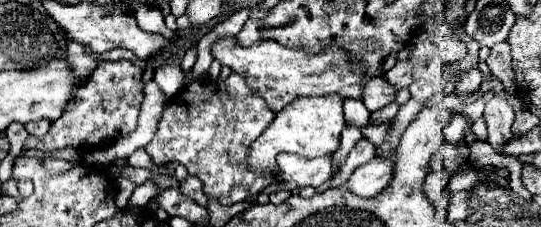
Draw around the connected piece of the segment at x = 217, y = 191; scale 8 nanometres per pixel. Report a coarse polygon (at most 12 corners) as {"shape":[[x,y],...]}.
{"shape":[[237,74],[195,80],[145,150],[233,206],[275,182],[247,170],[273,118]]}

